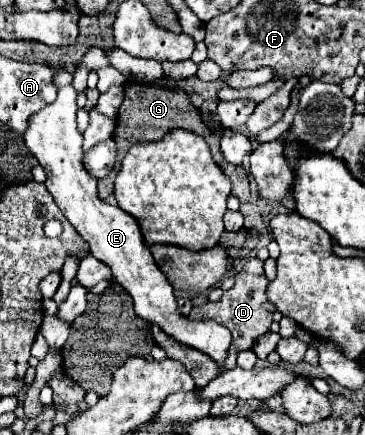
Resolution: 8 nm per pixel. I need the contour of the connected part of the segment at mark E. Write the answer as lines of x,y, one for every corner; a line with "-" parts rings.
49,66
53,70
53,84
57,86
57,100
31,114
27,120
27,130
23,132
25,146
39,160
43,170
47,172
45,186
57,202
63,216
71,222
71,226
89,242
91,254
105,262
113,278
131,294
135,302
135,312
147,322
159,324
169,336
177,342
199,348
209,354
213,360
223,364
225,354
231,344
231,332
217,322
191,322
177,310
177,300
173,296
173,286
167,282
165,274
155,264
149,246
145,244
137,220
123,212
119,206
111,206
103,202
97,194
97,178
91,176
83,166
83,136
77,130
75,114
77,114
77,92
73,88
73,74
63,66

